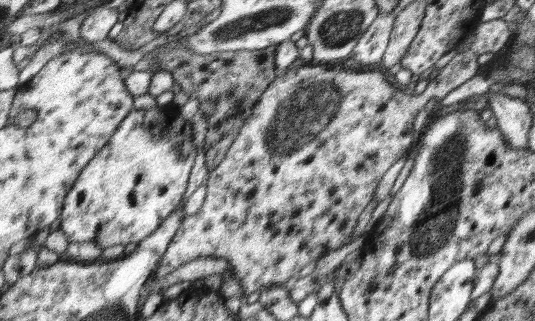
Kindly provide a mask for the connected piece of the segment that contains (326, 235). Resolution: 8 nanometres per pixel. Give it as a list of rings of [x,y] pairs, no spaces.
[[[502,18],[493,19],[479,23],[473,30],[475,34],[474,42],[469,46],[469,49],[457,53],[435,79],[428,82],[426,89],[418,95],[409,95],[404,90],[394,88],[386,79],[383,69],[378,71],[351,71],[346,70],[338,65],[319,64],[314,69],[314,62],[310,61],[310,65],[288,69],[287,73],[282,76],[277,76],[267,87],[266,90],[258,98],[256,106],[253,107],[252,114],[245,118],[244,124],[238,131],[238,136],[232,141],[230,148],[227,150],[225,157],[220,161],[220,164],[206,175],[206,197],[203,205],[196,214],[185,215],[180,223],[176,236],[167,246],[165,253],[160,259],[160,265],[156,269],[156,278],[164,278],[170,271],[176,270],[179,266],[193,261],[195,258],[211,256],[214,258],[224,258],[227,266],[231,268],[232,277],[240,280],[241,287],[248,297],[252,292],[260,290],[262,286],[272,287],[273,285],[285,285],[292,276],[298,275],[298,272],[310,264],[312,260],[318,260],[325,254],[338,250],[338,248],[347,245],[353,240],[353,232],[357,225],[357,220],[362,214],[362,211],[372,200],[378,182],[384,176],[384,173],[400,160],[402,156],[406,156],[411,150],[415,149],[419,140],[419,135],[413,133],[413,122],[417,114],[426,107],[426,104],[432,98],[444,98],[449,92],[459,88],[466,81],[470,80],[480,71],[480,65],[477,63],[477,58],[480,54],[486,52],[497,53],[512,36],[508,29],[508,22]]]

